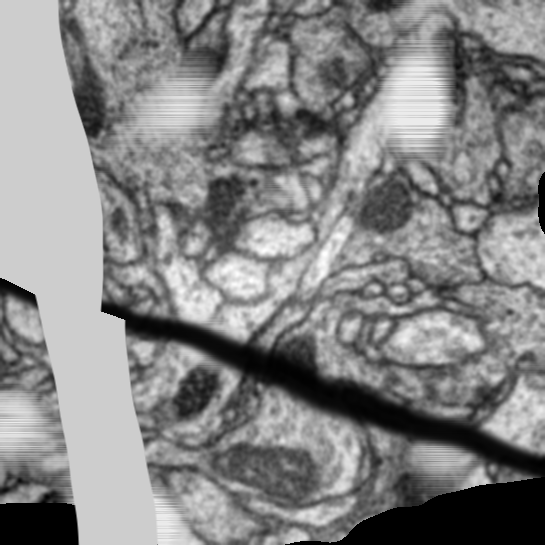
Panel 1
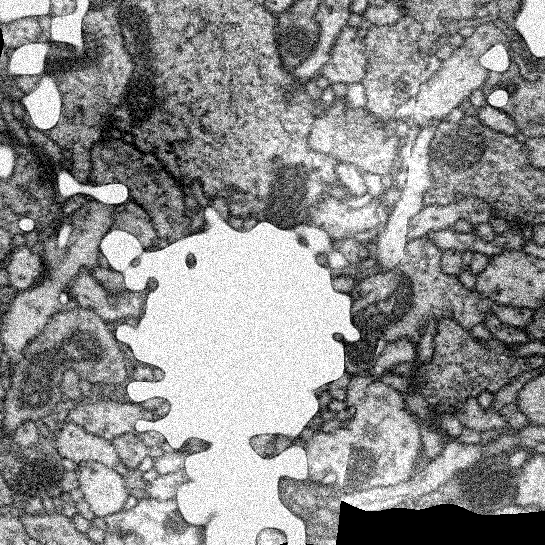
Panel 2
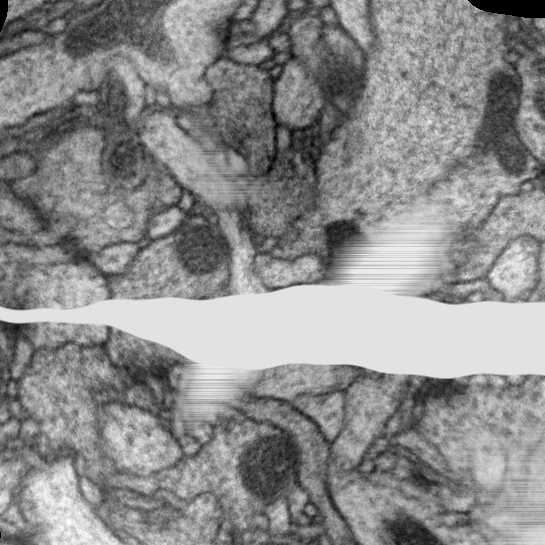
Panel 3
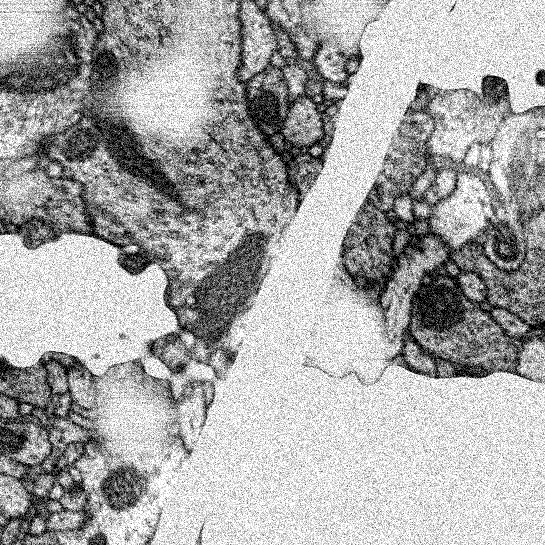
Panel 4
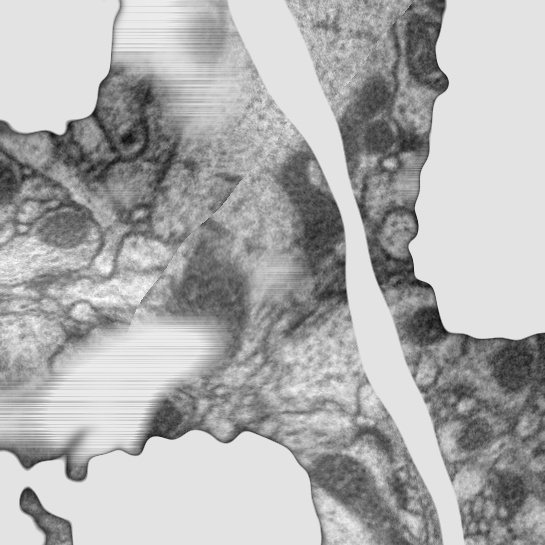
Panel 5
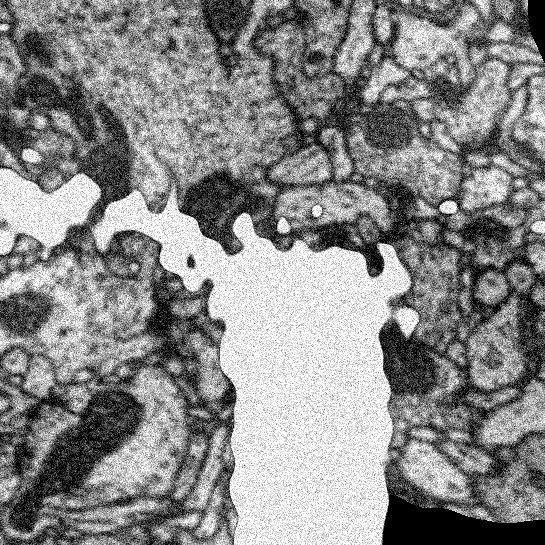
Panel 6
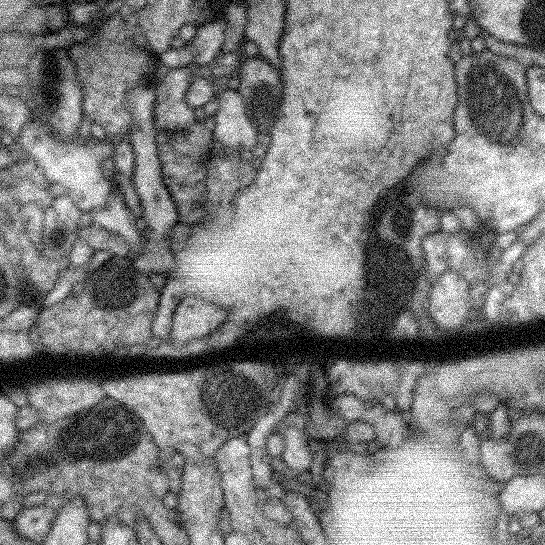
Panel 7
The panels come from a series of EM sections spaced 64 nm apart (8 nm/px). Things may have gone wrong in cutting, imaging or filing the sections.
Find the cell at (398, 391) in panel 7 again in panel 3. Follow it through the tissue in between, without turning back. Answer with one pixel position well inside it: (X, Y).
(521, 421)

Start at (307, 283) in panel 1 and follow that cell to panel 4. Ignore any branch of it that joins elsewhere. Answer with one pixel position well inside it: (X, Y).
(397, 305)

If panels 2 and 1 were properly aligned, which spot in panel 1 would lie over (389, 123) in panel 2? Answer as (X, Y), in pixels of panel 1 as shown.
(329, 120)

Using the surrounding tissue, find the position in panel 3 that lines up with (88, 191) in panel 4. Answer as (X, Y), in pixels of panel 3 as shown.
(493, 200)

